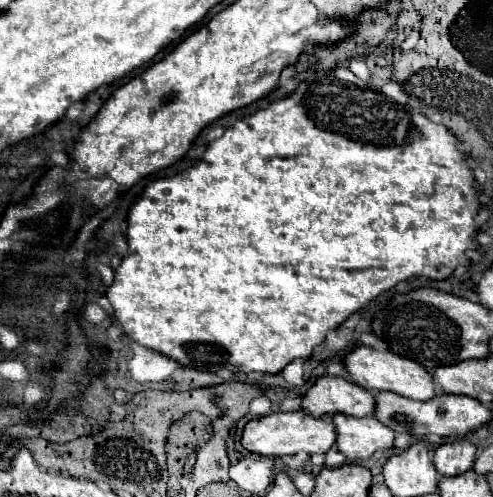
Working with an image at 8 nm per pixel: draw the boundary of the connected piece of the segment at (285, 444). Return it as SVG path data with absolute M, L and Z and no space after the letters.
M304 411L294 413L270 413L264 417L256 417L246 423L242 433L242 447L250 453L264 457L282 457L296 453L326 453L336 441L336 431L330 421L316 419L306 415Z

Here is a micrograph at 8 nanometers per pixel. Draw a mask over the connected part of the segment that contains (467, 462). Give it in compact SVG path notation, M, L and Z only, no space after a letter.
M456 439L442 443L434 451L434 465L442 475L460 475L472 469L476 457L476 445L468 439Z

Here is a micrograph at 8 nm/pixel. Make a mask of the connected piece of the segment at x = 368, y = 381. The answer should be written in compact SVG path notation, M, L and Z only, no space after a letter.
M358 345L356 349L352 349L346 355L344 367L346 367L346 373L348 373L350 381L358 383L360 387L364 387L372 393L392 391L392 393L398 393L398 395L404 395L404 397L410 397L410 399L416 399L416 401L428 401L438 393L430 373L422 365L414 363L412 359L400 357L392 351L378 351L378 349L366 347L366 345Z

